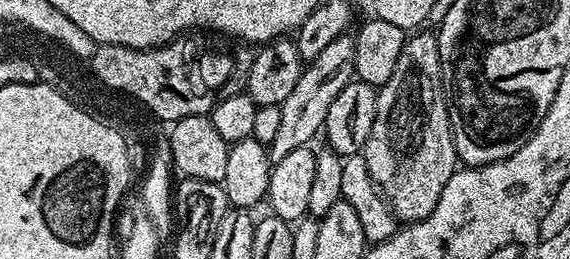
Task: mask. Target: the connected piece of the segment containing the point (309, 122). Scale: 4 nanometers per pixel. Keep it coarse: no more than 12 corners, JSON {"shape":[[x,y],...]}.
{"shape":[[340,36],[280,105],[275,162],[321,135],[330,102],[354,78],[354,39]]}

